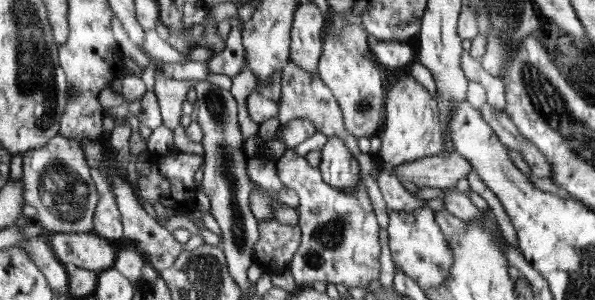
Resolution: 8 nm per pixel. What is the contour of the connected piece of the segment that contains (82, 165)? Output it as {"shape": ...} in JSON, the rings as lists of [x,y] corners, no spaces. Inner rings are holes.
{"shape":[[[58,134],[44,147],[25,152],[22,155],[22,170],[24,202],[37,210],[34,223],[39,224],[47,232],[47,235],[95,231],[96,204],[100,201],[100,191],[96,187],[96,181],[92,176],[85,150],[78,140]]]}

